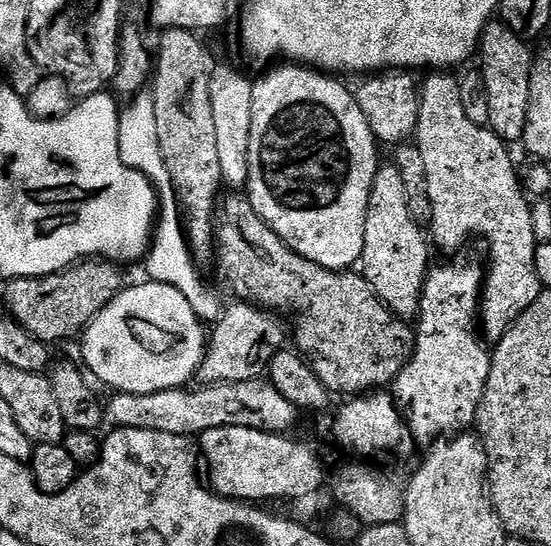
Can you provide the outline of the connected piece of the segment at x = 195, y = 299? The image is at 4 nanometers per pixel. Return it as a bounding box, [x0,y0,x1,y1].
[119,92,222,324]

